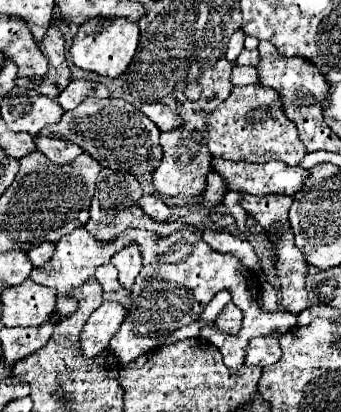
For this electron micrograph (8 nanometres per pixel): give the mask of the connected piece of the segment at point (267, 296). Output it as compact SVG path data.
M268 282L262 286L260 304L265 312L275 312L279 308L277 291Z

